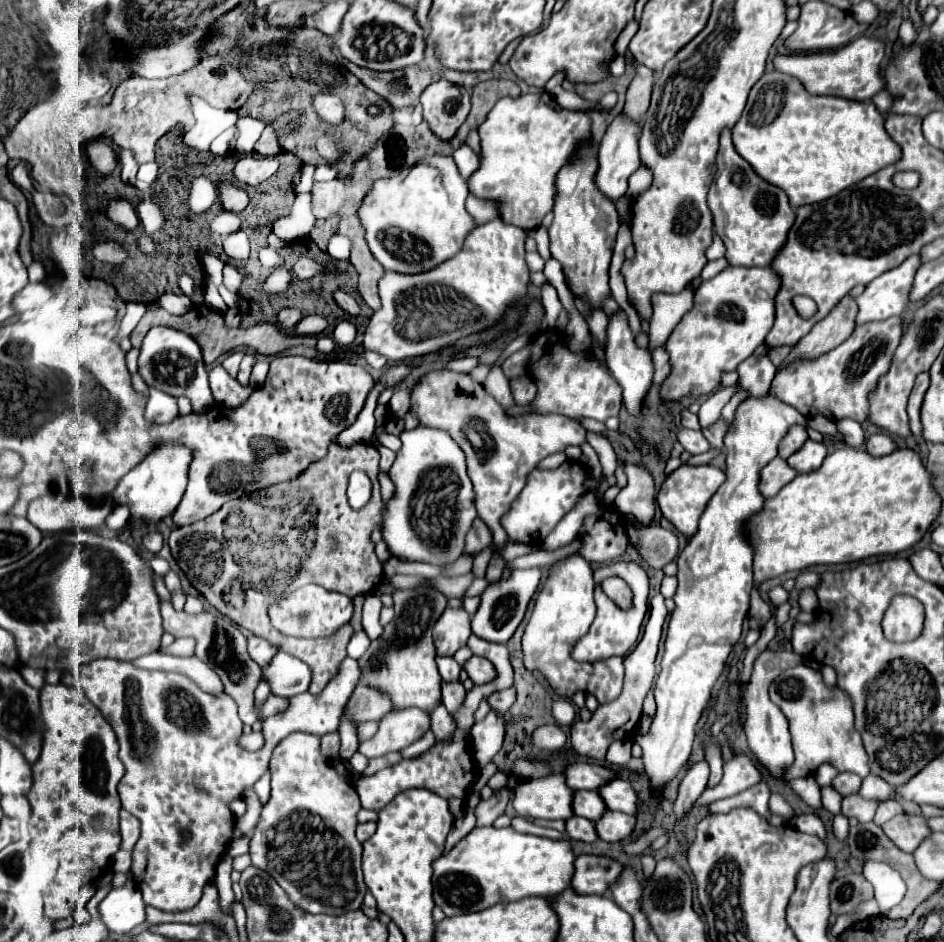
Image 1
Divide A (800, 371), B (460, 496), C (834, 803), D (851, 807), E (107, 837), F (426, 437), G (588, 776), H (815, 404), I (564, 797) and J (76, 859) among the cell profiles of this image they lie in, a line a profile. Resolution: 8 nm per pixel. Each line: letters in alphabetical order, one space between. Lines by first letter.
A H
B F
C
D
E J
G
I

